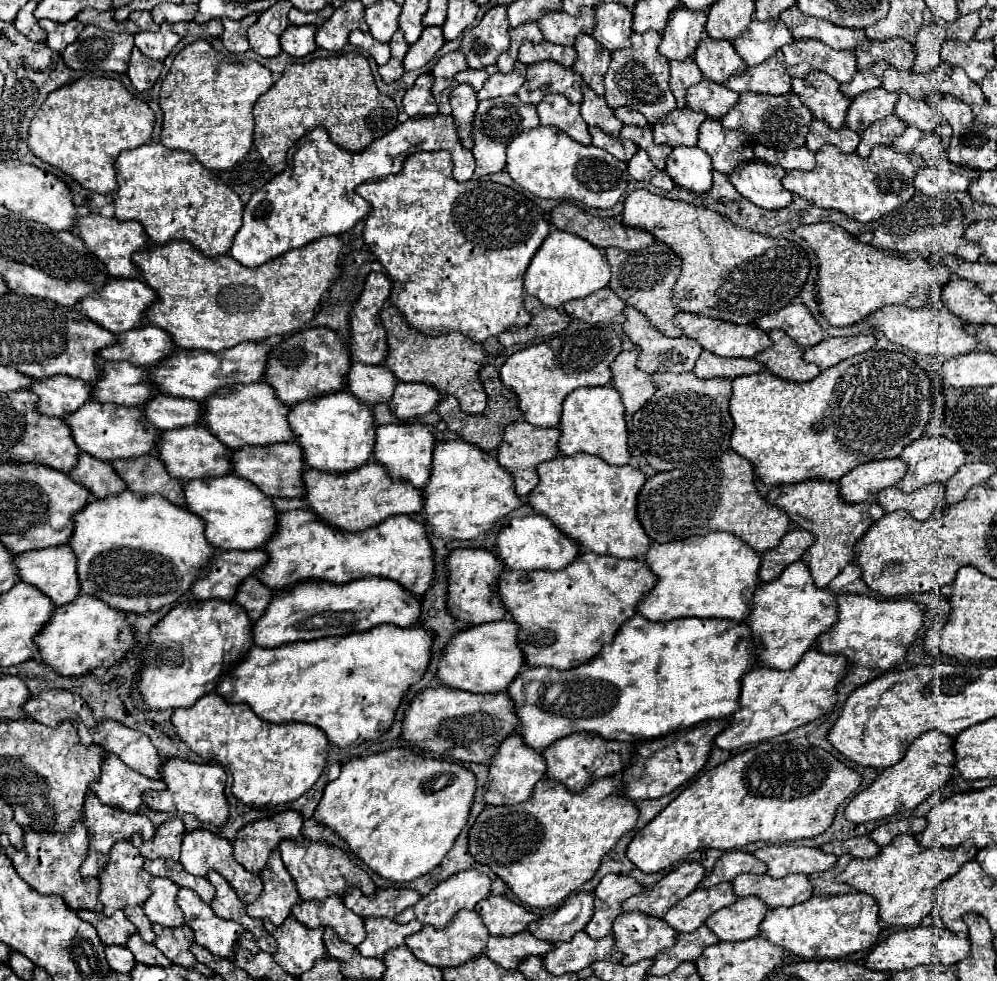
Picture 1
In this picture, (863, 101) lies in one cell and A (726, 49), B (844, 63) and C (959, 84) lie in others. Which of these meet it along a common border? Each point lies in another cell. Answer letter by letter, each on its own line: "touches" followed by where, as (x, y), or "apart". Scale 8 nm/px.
A: apart
B: apart
C: apart

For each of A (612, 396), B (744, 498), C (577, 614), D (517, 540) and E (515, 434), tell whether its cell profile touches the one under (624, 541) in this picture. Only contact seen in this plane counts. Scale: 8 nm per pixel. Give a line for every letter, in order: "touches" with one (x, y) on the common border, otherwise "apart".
A: touches (594, 455)
B: touches (637, 513)
C: touches (612, 556)
D: touches (560, 530)
E: touches (538, 474)

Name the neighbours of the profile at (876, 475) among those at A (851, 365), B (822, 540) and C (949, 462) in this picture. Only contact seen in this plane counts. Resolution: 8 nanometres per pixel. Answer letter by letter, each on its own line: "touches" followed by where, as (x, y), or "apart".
A: touches (864, 463)
B: touches (849, 501)
C: touches (905, 471)

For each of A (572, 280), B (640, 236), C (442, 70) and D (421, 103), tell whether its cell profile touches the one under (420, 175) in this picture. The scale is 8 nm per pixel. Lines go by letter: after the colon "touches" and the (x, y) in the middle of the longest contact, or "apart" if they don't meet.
A: touches (532, 258)
B: touches (550, 220)
C: apart
D: apart

